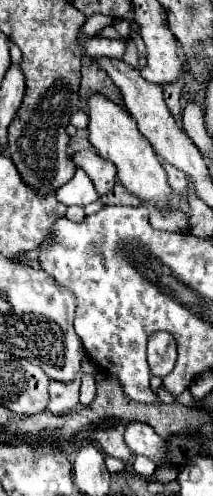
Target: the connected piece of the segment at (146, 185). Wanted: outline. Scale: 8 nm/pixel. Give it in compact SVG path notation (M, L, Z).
M94 94L88 100L88 116L90 116L90 144L98 150L98 154L104 160L110 160L116 166L116 176L120 184L134 196L138 196L142 202L156 204L160 210L166 210L170 204L172 188L168 184L168 176L152 150L150 142L138 132L134 118L118 104L110 102L102 94Z

